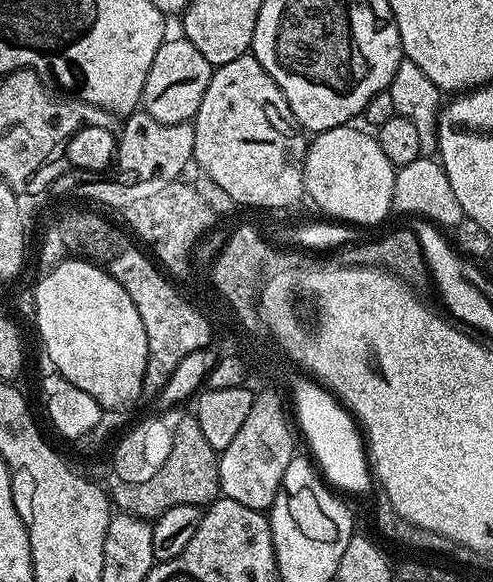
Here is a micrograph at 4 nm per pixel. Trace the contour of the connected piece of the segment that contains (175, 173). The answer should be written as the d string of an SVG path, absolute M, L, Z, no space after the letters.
M135 112L125 122L122 136L117 139L116 166L134 170L139 183L173 182L185 175L186 165L191 165L194 157L194 128L190 122L160 124L145 112Z

